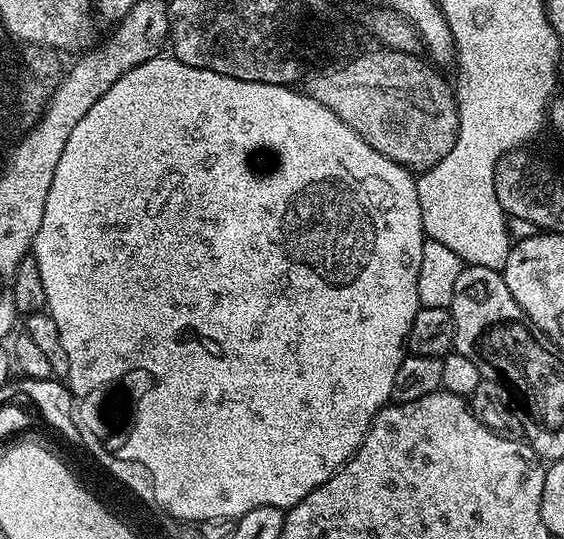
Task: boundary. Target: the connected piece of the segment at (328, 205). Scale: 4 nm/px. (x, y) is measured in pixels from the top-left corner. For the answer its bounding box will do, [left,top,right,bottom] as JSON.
[30,55,426,523]

